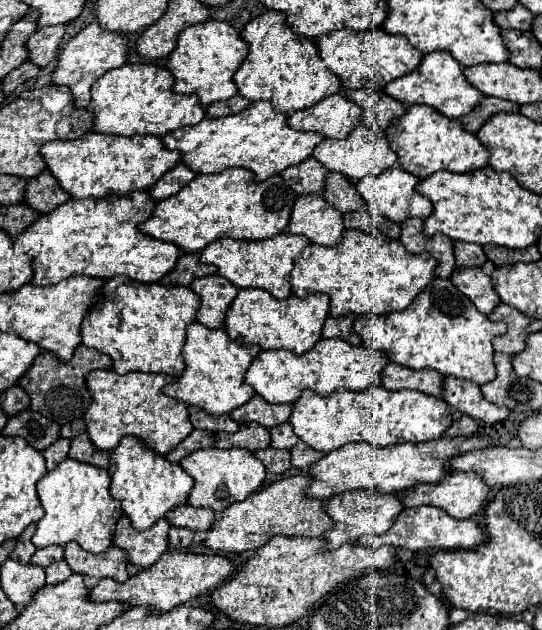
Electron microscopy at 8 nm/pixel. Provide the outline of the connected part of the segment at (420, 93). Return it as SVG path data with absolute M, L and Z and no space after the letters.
M432 52L432 54L424 54L420 66L410 72L404 74L400 78L396 78L394 82L388 82L388 86L384 86L384 92L402 102L404 106L412 106L412 104L426 104L436 108L440 114L448 116L448 118L462 118L464 114L468 114L484 96L474 90L472 86L468 86L468 80L462 74L460 64L446 52Z

